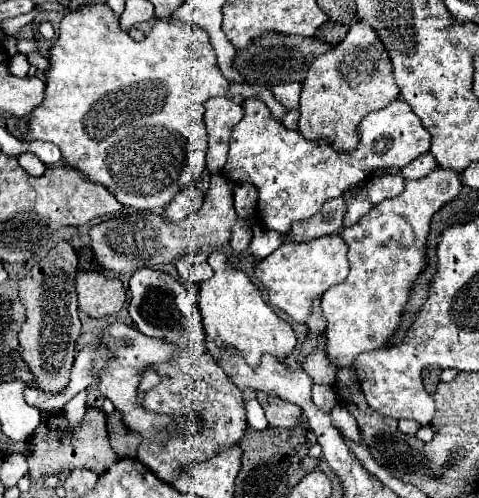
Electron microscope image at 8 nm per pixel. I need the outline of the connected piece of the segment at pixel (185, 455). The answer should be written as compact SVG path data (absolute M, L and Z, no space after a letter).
M138 268L132 278L130 278L130 304L128 304L128 312L130 318L134 320L136 328L146 334L146 336L156 336L156 338L166 338L170 342L178 342L184 350L182 356L172 364L162 364L156 366L154 370L162 376L162 382L148 390L144 394L142 406L148 408L148 412L156 412L156 414L166 414L166 416L198 416L200 420L200 428L196 434L192 432L164 432L164 428L160 432L156 432L156 436L152 436L152 440L144 440L138 446L138 460L152 470L160 480L164 482L172 482L180 472L196 466L198 462L206 460L208 456L212 456L216 450L238 444L238 440L242 438L244 430L246 430L246 412L244 412L244 398L242 392L228 380L228 376L224 376L222 368L214 362L212 354L206 348L204 342L204 330L202 330L202 318L200 318L200 310L198 310L198 302L196 296L190 294L176 278L172 278L168 272L162 270L152 270L152 268Z

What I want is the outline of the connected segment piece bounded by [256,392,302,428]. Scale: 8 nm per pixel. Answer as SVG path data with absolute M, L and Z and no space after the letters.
M256 392L256 398L260 400L264 412L266 412L266 420L270 422L270 426L280 426L280 428L292 428L300 422L300 414L302 410L296 404L288 404L288 402L274 402L268 404L266 398L268 394L264 392Z

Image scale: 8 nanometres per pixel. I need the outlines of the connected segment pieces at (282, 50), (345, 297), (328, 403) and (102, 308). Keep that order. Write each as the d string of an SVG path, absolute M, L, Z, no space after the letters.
M266 32L262 38L256 38L248 48L236 50L234 56L234 68L244 76L248 84L260 84L260 86L276 86L284 82L302 82L306 78L308 66L314 58L328 52L332 46L326 42L320 42L316 38L304 38L304 36L284 36L276 32Z
M436 166L424 178L406 180L400 196L376 204L356 226L342 230L340 236L350 248L350 274L344 282L326 290L320 302L328 322L328 358L336 366L350 366L358 354L384 346L398 328L412 282L426 266L428 222L460 190L460 174Z
M314 384L312 386L312 400L314 404L324 410L324 412L330 412L332 406L336 404L336 392L332 386L320 386L320 384Z
M80 272L76 276L78 308L90 318L118 314L126 302L126 288L118 278L108 278L98 272Z

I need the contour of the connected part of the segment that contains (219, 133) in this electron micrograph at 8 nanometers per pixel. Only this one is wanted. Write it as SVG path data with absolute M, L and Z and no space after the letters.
M214 96L206 100L206 112L204 122L208 128L208 154L206 154L206 166L212 174L220 172L230 144L232 126L242 120L242 106L234 104L228 96Z

